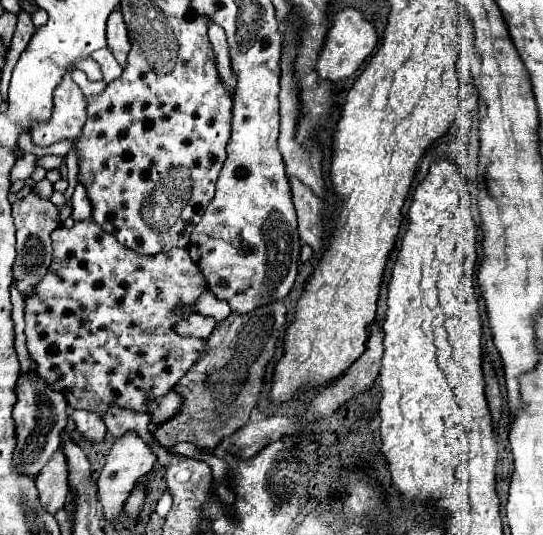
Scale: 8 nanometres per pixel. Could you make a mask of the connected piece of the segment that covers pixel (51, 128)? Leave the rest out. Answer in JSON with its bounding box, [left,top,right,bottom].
[30,71,86,147]

